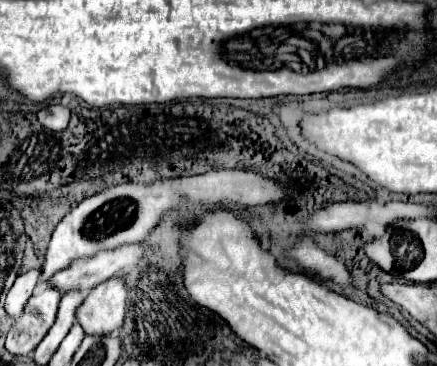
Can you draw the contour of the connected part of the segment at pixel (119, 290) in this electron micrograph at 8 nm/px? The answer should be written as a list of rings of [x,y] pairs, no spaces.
[[[111,278],[95,286],[77,312],[77,322],[83,324],[85,334],[111,334],[121,328],[127,294],[129,288],[123,278]]]

